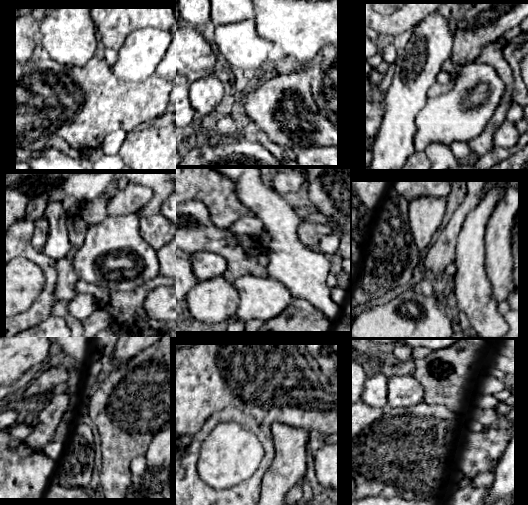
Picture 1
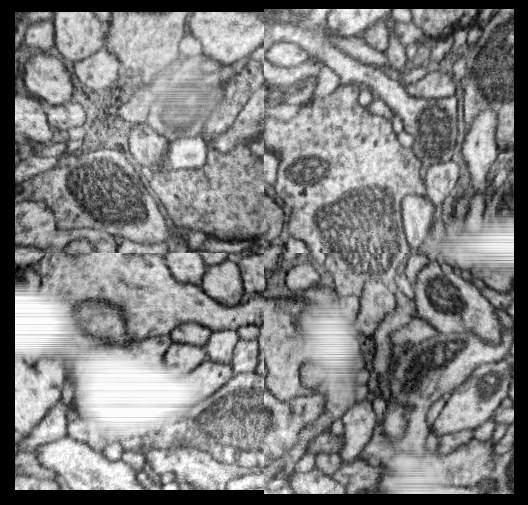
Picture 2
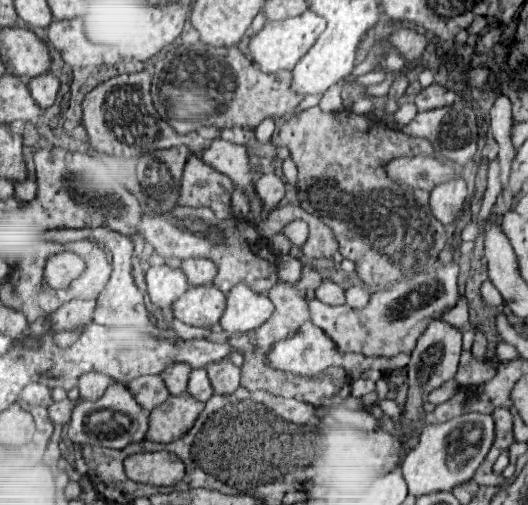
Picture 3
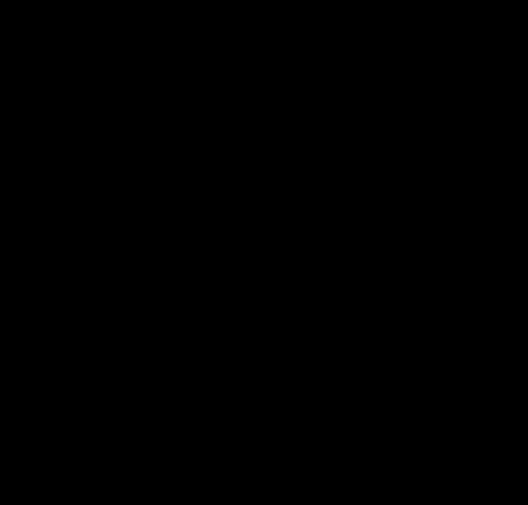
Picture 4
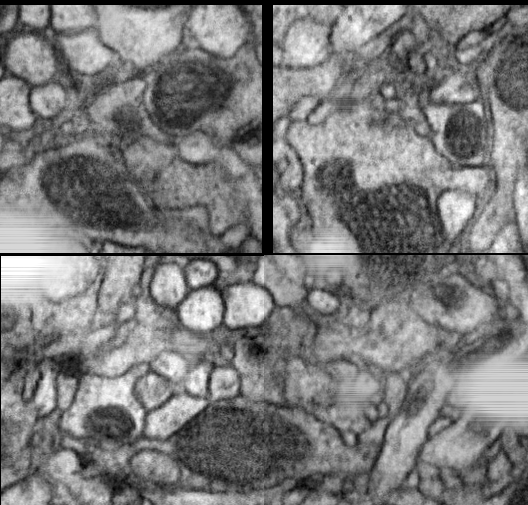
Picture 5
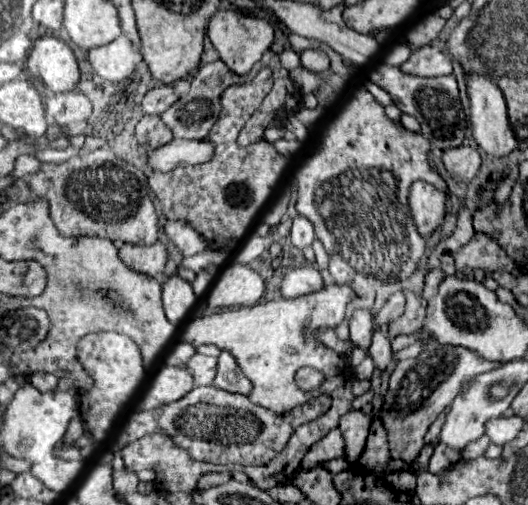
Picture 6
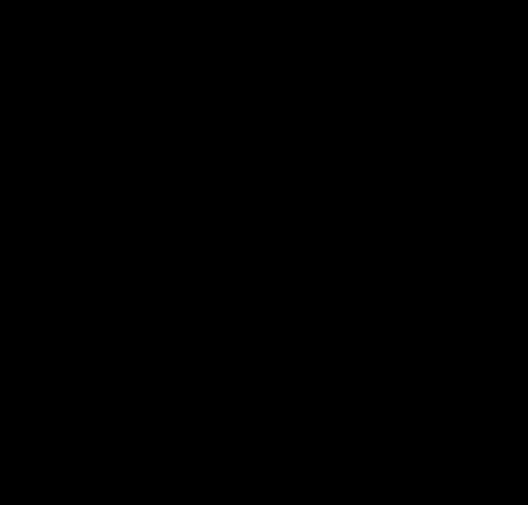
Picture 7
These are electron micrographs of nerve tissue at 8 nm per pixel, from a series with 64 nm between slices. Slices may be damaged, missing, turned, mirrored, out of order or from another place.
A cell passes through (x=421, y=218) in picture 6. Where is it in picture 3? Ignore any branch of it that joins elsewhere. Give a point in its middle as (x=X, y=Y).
(x=447, y=200)

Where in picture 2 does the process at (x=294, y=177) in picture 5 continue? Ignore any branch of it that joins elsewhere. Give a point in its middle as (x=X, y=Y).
(x=266, y=164)

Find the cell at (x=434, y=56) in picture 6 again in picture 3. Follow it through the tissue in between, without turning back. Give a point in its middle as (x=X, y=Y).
(x=436, y=96)

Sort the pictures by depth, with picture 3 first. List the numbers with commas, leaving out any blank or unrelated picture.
3, 1, 5, 2, 6

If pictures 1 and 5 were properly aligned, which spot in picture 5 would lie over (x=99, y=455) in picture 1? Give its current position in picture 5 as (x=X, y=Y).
(x=490, y=132)

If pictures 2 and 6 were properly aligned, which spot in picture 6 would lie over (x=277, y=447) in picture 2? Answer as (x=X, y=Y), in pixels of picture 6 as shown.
(x=276, y=448)

